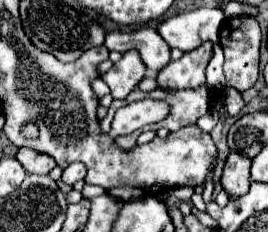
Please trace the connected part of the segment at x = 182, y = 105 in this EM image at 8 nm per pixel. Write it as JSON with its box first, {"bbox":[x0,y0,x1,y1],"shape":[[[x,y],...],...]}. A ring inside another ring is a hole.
{"bbox":[101,85,217,133],"shape":[[[207,85],[195,87],[195,89],[183,89],[183,91],[171,91],[171,89],[159,89],[159,87],[153,89],[153,91],[135,89],[135,91],[131,91],[131,95],[127,95],[127,99],[113,101],[111,103],[109,113],[105,115],[105,119],[101,119],[101,129],[105,133],[109,133],[111,121],[113,121],[113,115],[117,111],[117,107],[123,107],[123,105],[129,105],[133,101],[139,101],[139,99],[147,99],[149,97],[149,99],[163,99],[163,101],[169,103],[171,113],[163,121],[161,127],[167,127],[169,131],[175,131],[175,129],[193,125],[199,117],[203,117],[205,113],[209,113],[215,95],[217,93],[213,93]]]}

